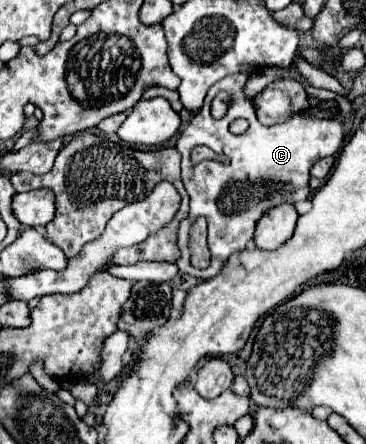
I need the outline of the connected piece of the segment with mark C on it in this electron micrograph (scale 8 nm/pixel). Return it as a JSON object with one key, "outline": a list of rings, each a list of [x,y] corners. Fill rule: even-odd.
{"outline":[[[233,74],[223,78],[223,82],[211,86],[203,108],[191,118],[191,122],[177,140],[177,150],[181,154],[181,178],[191,198],[189,218],[181,220],[177,232],[177,246],[181,250],[181,258],[177,260],[177,266],[179,272],[191,274],[201,280],[215,276],[233,252],[247,248],[247,242],[253,238],[255,224],[261,218],[261,214],[267,212],[267,208],[273,208],[281,202],[295,204],[299,200],[307,200],[311,194],[309,168],[317,162],[317,158],[321,160],[325,156],[335,156],[343,146],[343,122],[339,120],[313,120],[313,118],[305,118],[303,114],[297,114],[289,118],[285,124],[261,126],[255,116],[255,108],[251,100],[243,96],[245,82],[247,82],[247,74]],[[219,92],[229,92],[231,104],[227,114],[221,120],[215,120],[211,116],[211,100]],[[235,118],[245,118],[249,122],[247,132],[243,132],[241,136],[229,132],[229,124]],[[195,146],[209,146],[217,154],[215,160],[203,160],[199,164],[193,164],[191,150]],[[237,182],[249,184],[249,192],[253,192],[253,198],[249,200],[247,208],[237,208]],[[197,216],[205,216],[209,228],[207,244],[211,250],[211,264],[205,270],[197,270],[189,262],[187,236],[191,222]]]}

